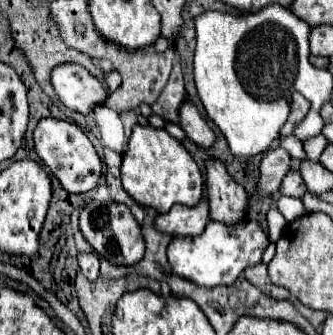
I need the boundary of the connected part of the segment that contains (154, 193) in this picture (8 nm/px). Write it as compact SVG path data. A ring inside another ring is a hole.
M141 125L133 127L129 147L123 153L121 181L125 191L139 205L153 207L159 213L167 213L175 203L193 207L203 197L203 177L193 157L165 129L155 127L141 127Z

